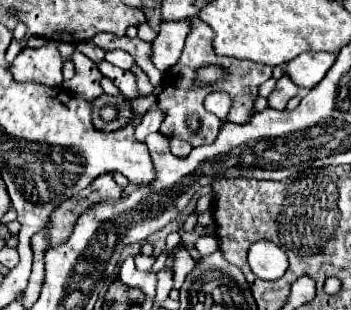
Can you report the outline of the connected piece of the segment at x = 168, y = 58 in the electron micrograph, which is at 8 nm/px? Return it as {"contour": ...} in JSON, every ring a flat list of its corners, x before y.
{"contour":[[189,19,161,23,161,31,159,31,157,39,153,41,153,55,151,55,151,61,155,63,155,67,161,73,165,73,167,69,171,69,177,63,189,31,191,31]]}

